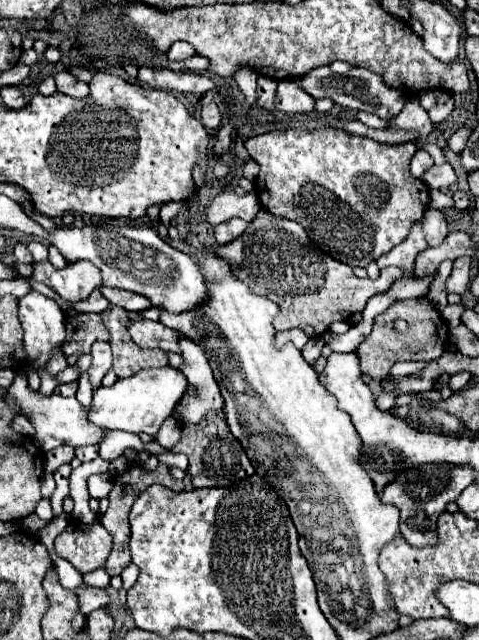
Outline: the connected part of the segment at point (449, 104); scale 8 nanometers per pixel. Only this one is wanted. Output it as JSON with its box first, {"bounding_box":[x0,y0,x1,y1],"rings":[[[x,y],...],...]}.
{"bounding_box":[429,97,455,123],"rings":[[[451,97],[449,101],[439,103],[439,105],[431,107],[431,109],[429,109],[429,115],[431,115],[433,119],[439,119],[439,123],[441,123],[441,121],[445,121],[445,119],[451,115],[451,111],[453,111],[453,109],[455,109],[455,99]]]}

